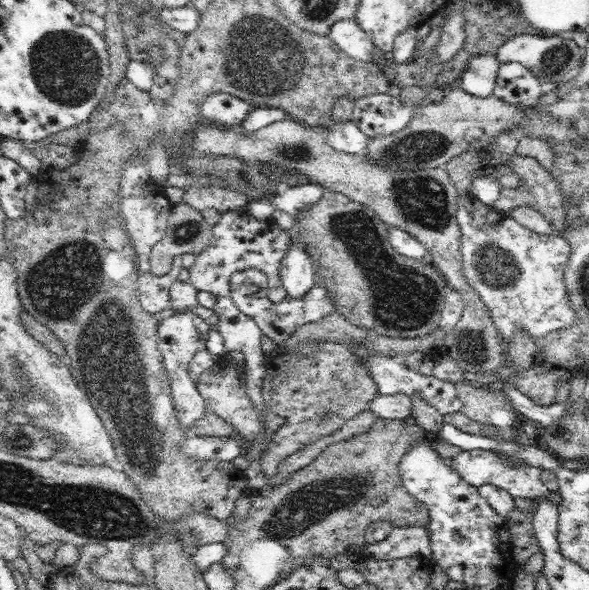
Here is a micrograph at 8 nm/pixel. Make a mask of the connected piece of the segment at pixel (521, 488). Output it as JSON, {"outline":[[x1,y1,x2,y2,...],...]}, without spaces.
{"outline":[[474,449,469,451,460,451,453,459,454,470,468,483,477,489,486,484,492,484,498,488,507,490,513,498,530,498,534,500,540,497,540,494,548,492,546,486,540,479,542,468,532,465,514,467,510,463,512,460,501,459,494,450]]}

